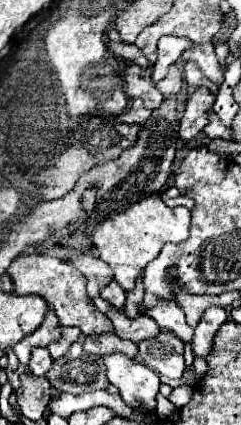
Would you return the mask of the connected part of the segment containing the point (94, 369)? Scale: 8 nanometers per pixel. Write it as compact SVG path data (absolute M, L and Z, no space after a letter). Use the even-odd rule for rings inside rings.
M74 342L64 356L52 362L46 378L52 388L70 394L94 392L108 386L108 380L104 378L104 364L100 364L98 356L84 354L80 342Z

